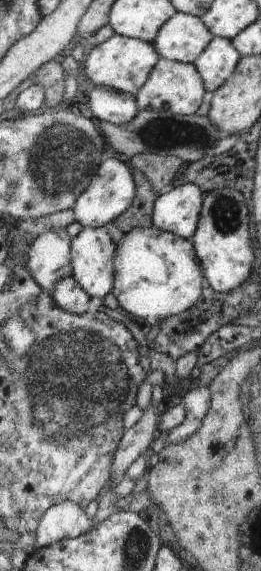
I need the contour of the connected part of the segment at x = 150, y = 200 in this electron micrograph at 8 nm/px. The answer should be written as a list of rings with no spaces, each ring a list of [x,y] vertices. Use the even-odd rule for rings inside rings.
[[[130,166],[135,181],[135,198],[131,206],[113,222],[124,235],[134,228],[153,226],[153,205],[158,195],[155,194],[152,182],[140,171]]]

